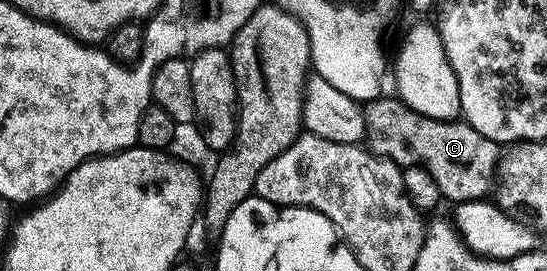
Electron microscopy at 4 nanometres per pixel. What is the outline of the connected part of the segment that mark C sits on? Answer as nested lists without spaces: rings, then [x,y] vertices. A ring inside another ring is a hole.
[[[391,97],[374,98],[364,106],[367,149],[401,168],[426,168],[438,183],[441,195],[447,201],[449,198],[452,204],[487,199],[498,182],[501,143],[482,136],[482,132],[475,130],[469,122],[422,116],[401,102],[399,97]]]

